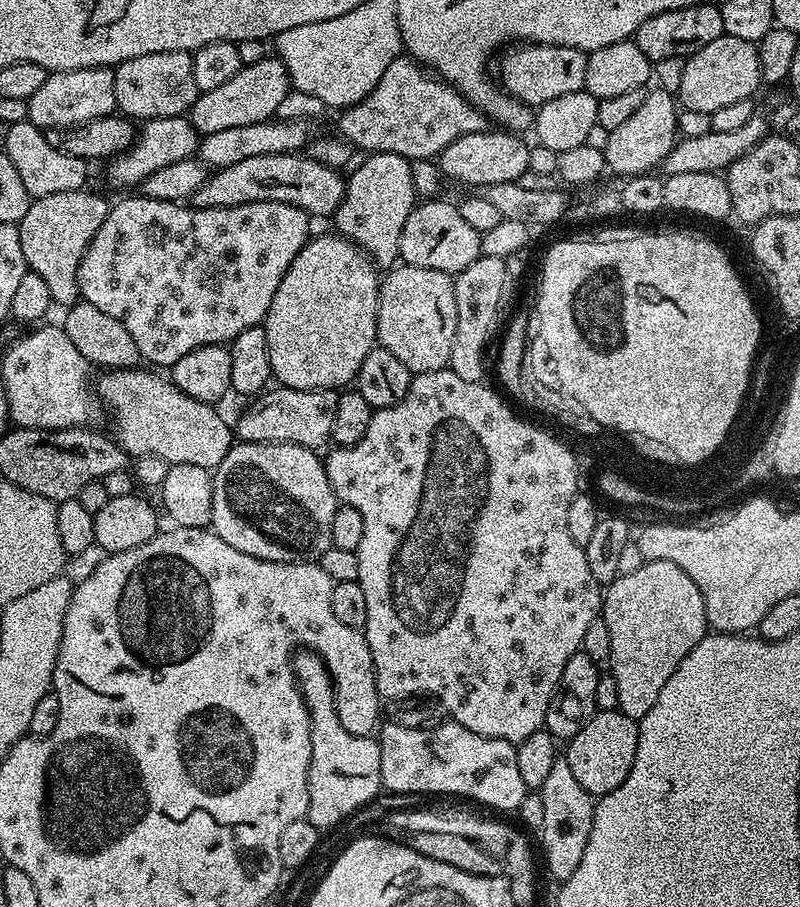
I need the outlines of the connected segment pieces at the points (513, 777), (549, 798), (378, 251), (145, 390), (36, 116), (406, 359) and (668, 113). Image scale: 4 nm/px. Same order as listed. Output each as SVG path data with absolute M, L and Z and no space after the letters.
M384 722L379 725L378 739L382 754L383 791L387 792L445 792L448 796L469 796L488 808L501 808L504 812L515 813L526 794L522 774L518 770L516 745L502 738L486 738L466 730L466 726L445 722L436 728L411 728L401 724Z
M567 758L556 759L550 775L538 791L542 798L542 826L538 829L540 844L544 847L542 864L548 867L549 874L556 882L563 882L570 878L570 874L574 874L574 870L578 870L578 862L582 862L594 818L594 797L582 790L578 778L574 778L574 770L570 770Z
M373 152L365 155L362 166L347 173L344 197L334 213L335 231L345 240L351 240L373 265L384 270L391 269L400 260L402 226L406 226L406 218L410 218L418 203L412 166L413 161L402 154Z
M143 367L113 368L105 371L104 376L94 384L94 391L99 403L108 407L112 415L112 428L114 439L129 457L153 456L154 458L166 458L168 465L193 464L209 470L215 470L226 458L226 454L232 449L234 443L234 428L216 413L217 409L206 402L198 402L198 398L190 398L178 386L172 383L167 375L159 376L159 371L143 372Z
M106 67L52 72L27 102L27 120L41 130L65 128L71 124L87 124L94 118L111 116L117 111L114 71L111 67Z
M401 263L381 279L376 338L379 347L390 350L409 372L448 367L450 350L454 350L455 325L454 280L449 273Z
M651 89L637 113L610 132L604 149L605 167L620 175L620 178L647 175L657 169L675 144L677 115L678 104L673 93Z

